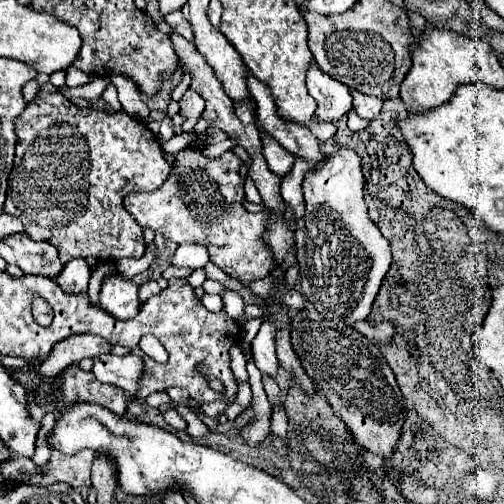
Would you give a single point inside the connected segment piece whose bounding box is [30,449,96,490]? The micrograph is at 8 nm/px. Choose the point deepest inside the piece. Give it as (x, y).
(75, 470)

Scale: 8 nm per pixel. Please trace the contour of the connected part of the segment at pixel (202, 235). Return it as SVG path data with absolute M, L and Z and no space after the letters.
M198 148L180 150L176 160L178 166L162 188L146 194L136 192L124 200L134 220L142 228L162 232L176 244L204 244L210 260L246 288L250 288L254 280L266 278L272 270L272 256L268 256L268 248L264 248L264 240L260 240L260 232L264 232L264 212L250 214L242 204L244 180L238 174L242 160L232 152L216 160L206 160Z

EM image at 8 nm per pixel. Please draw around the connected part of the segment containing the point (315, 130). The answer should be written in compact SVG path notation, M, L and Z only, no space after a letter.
M310 120L306 126L312 130L312 134L314 134L320 142L326 142L328 138L332 138L337 132L334 124L316 124L316 120Z

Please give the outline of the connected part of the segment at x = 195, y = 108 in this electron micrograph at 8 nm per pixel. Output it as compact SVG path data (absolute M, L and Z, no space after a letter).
M190 88L190 90L184 94L184 98L180 100L180 116L184 118L182 130L184 130L186 134L192 134L192 132L194 132L194 126L196 126L196 122L200 120L204 108L206 108L206 106L204 106L202 96Z

